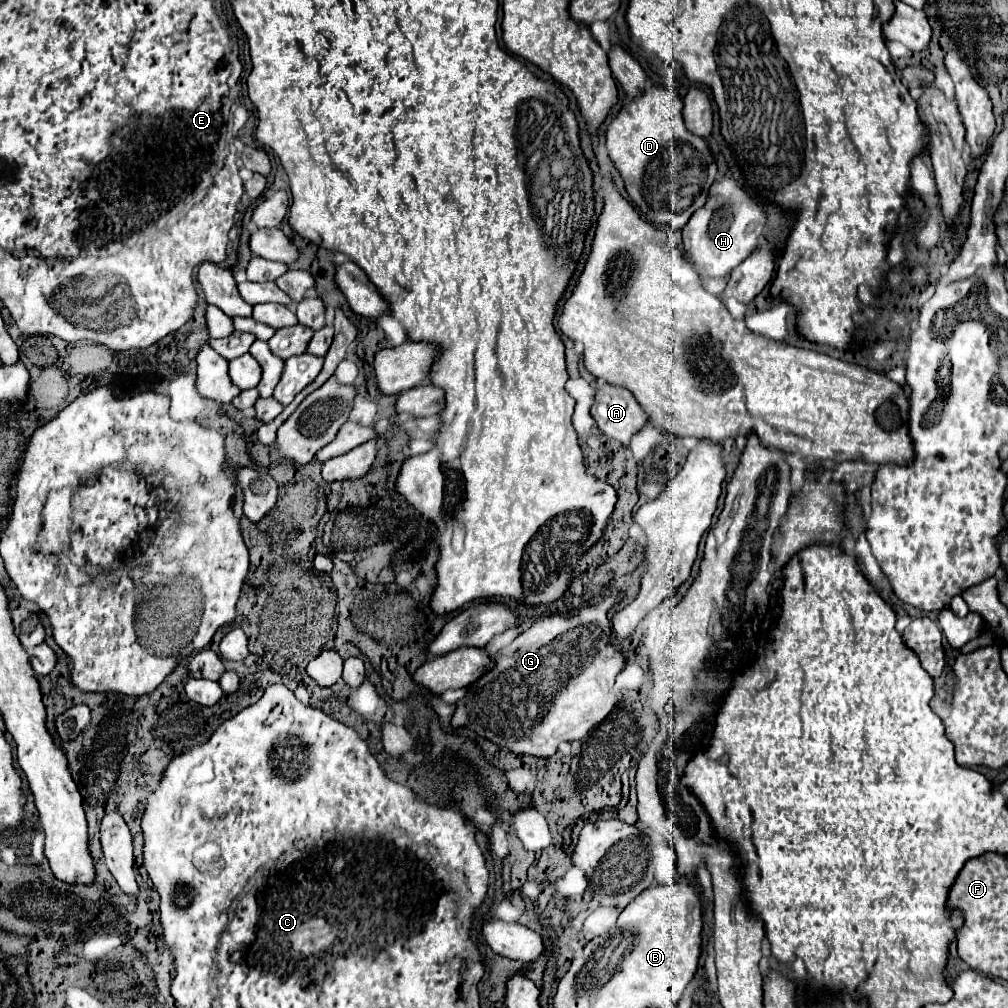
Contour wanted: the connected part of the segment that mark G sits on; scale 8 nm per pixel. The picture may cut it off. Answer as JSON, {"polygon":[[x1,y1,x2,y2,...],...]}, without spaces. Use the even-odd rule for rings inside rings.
{"polygon":[[610,595,600,605,582,609,576,617,542,617,510,645,492,653,490,659,494,661,494,667,468,687,468,693,456,703,450,725,454,729,466,727,476,735,490,739,492,743,514,753,536,757,554,755,558,743,562,741,582,739,588,729,598,725,618,703,614,693,614,679,624,667,624,655,614,643,614,633,606,613,620,599,622,595]]}

